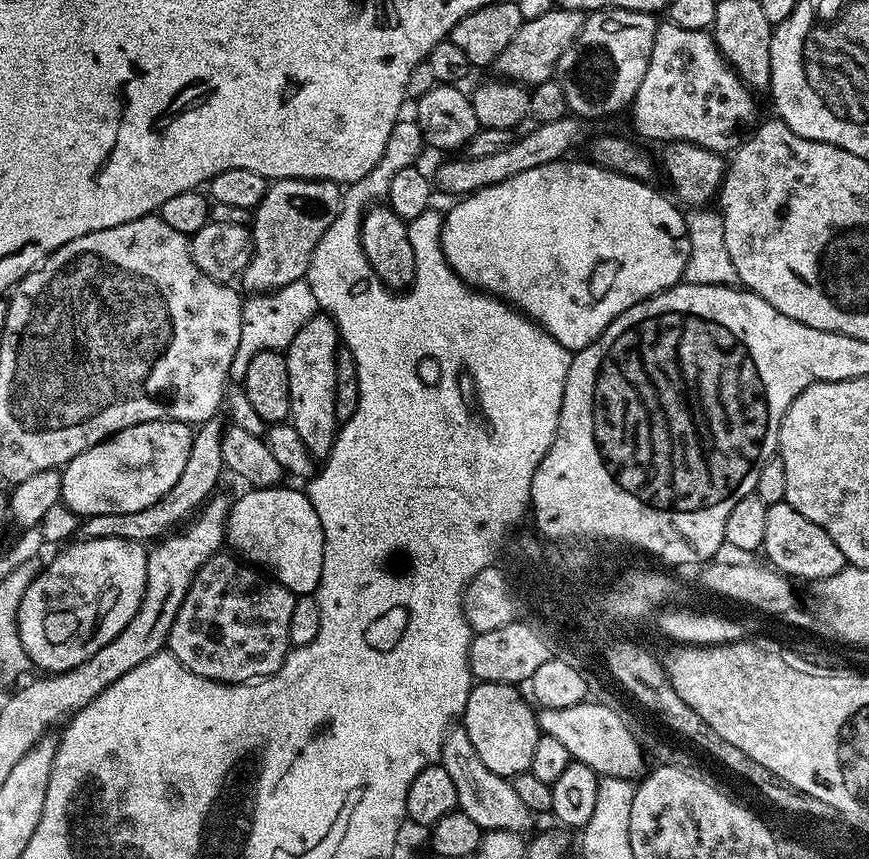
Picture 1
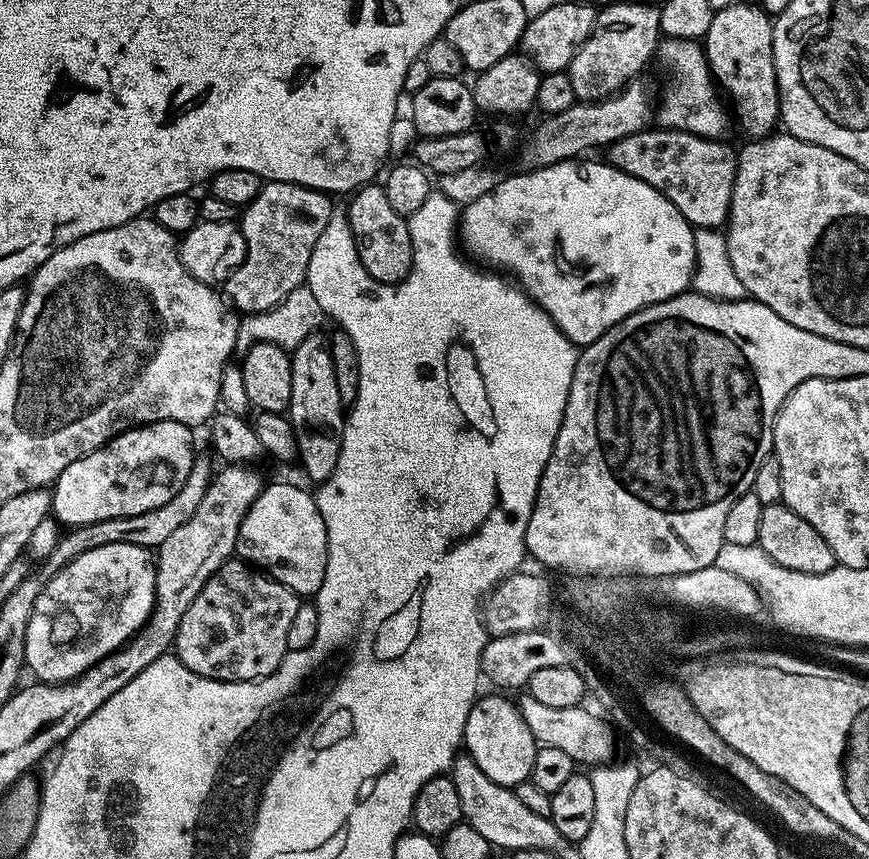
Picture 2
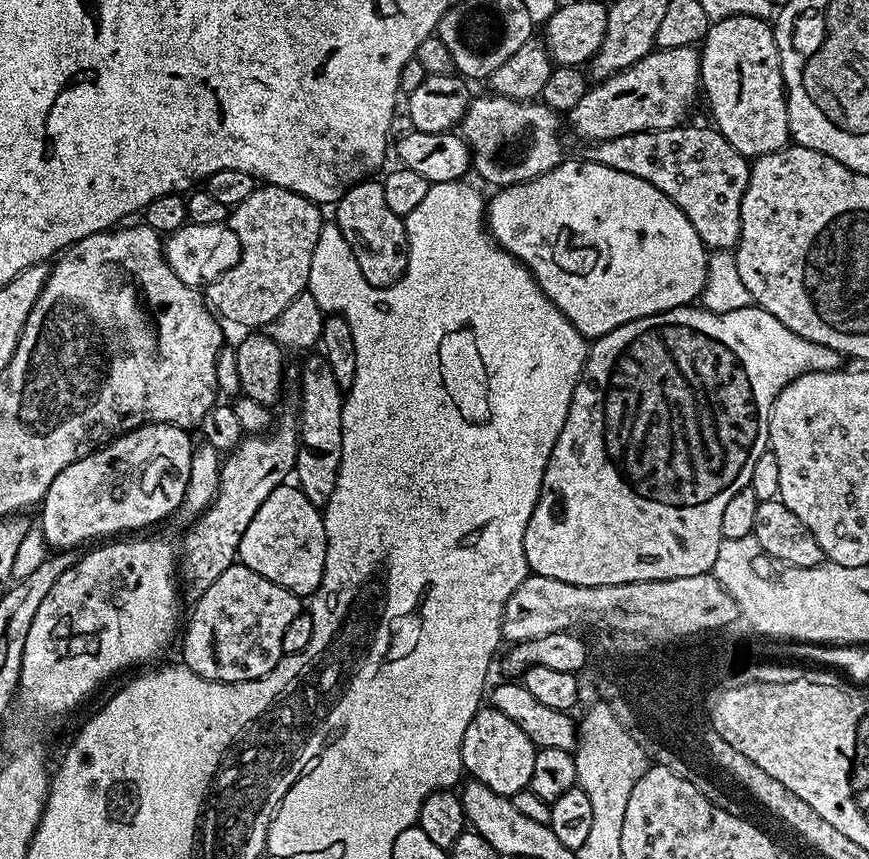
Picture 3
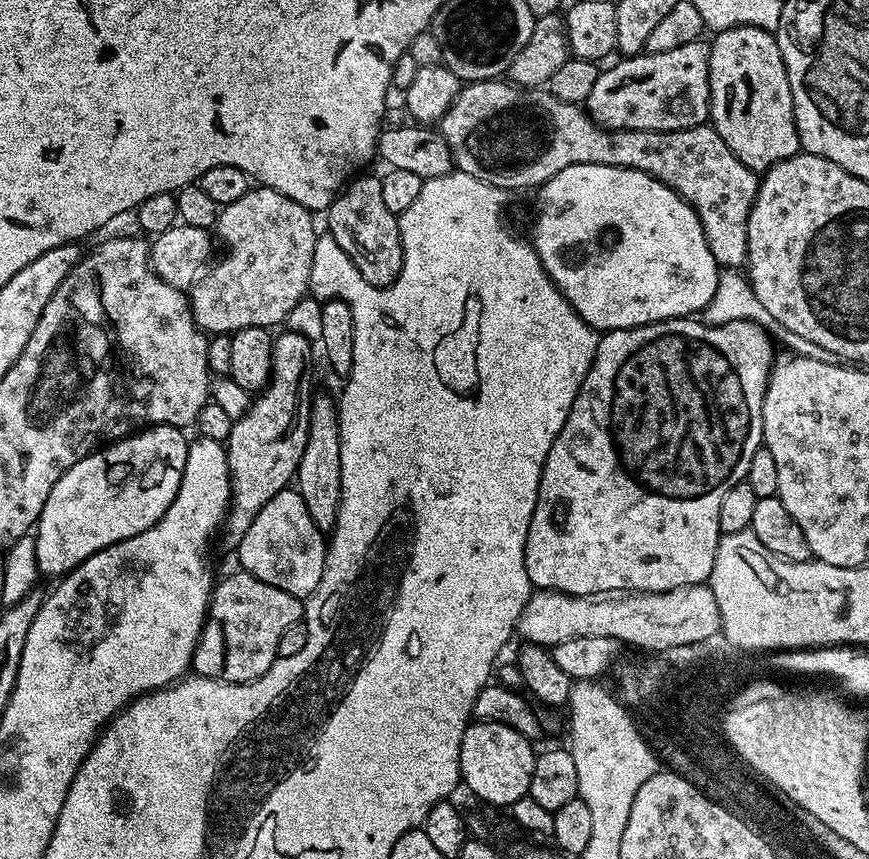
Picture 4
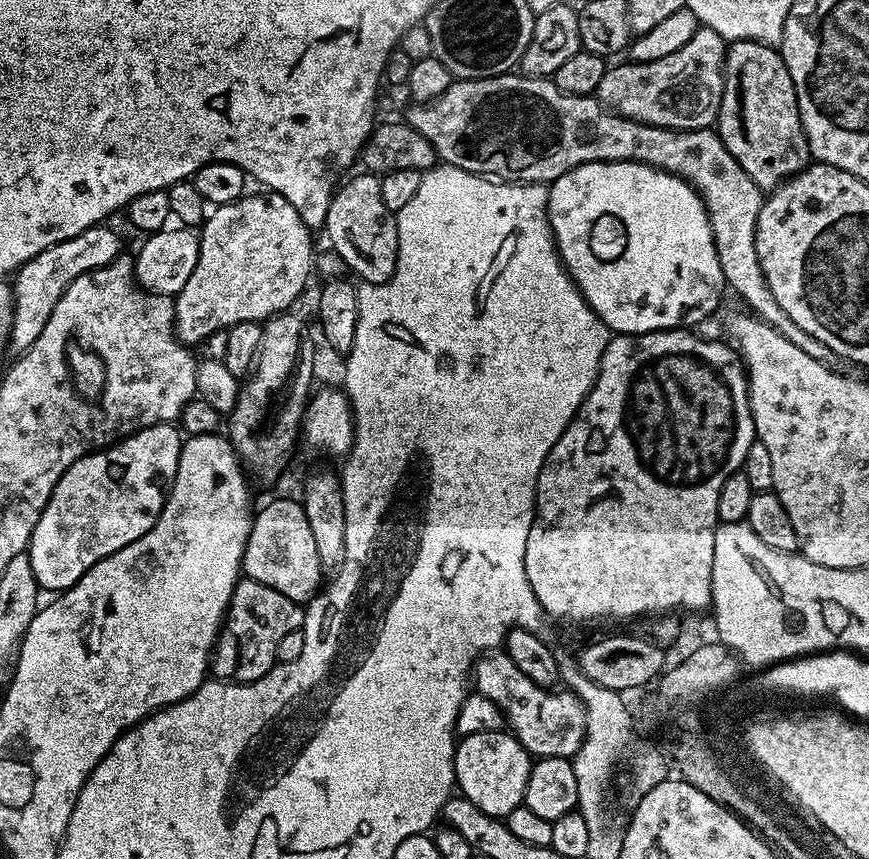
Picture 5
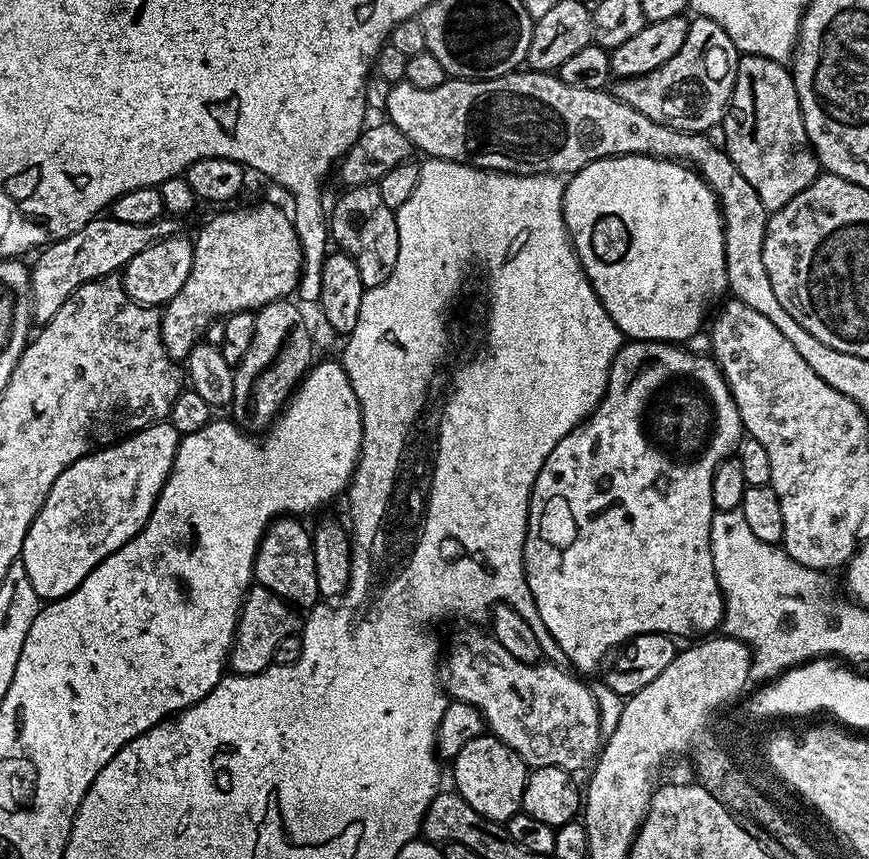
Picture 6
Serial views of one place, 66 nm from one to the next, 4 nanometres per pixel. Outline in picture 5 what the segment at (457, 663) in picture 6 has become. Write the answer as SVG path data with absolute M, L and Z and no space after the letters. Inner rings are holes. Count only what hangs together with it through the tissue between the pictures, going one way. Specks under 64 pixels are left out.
M492 650L480 657L474 665L474 688L504 713L507 727L522 742L529 756L539 758L571 758L582 746L586 734L586 710L580 699L570 690L556 692L552 688L530 682L507 651Z

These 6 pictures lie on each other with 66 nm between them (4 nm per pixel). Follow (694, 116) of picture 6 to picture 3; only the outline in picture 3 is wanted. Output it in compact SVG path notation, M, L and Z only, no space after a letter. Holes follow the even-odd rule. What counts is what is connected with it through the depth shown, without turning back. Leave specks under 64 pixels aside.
M695 47L653 50L638 62L634 62L634 66L593 83L588 93L578 102L578 106L574 106L574 110L567 112L566 124L567 127L568 124L572 127L572 132L578 139L592 140L591 142L622 138L622 134L666 130L683 125L687 121L684 119L687 118L696 96L698 100L701 92L700 54Z

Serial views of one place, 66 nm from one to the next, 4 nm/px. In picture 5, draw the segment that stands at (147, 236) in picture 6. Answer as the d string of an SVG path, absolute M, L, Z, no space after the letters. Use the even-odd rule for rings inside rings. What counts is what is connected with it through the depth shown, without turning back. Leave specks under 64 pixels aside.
M97 226L82 230L74 238L66 238L66 242L58 242L42 254L30 258L15 273L12 284L12 344L17 353L22 354L42 334L42 326L50 318L54 306L58 306L58 298L83 272L93 272L106 266L121 255L120 236L109 226Z

